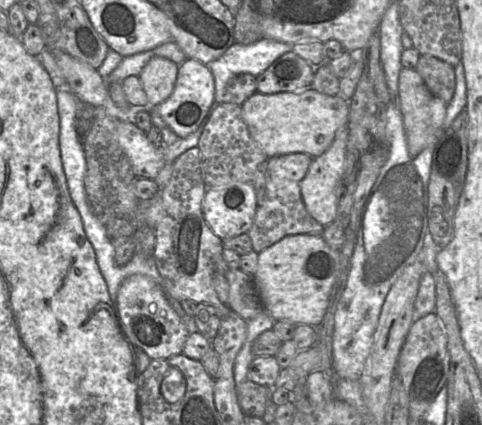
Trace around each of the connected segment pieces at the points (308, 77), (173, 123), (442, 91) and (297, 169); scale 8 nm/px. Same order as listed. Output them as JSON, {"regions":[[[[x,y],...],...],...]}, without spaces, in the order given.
{"regions":[[[[294,52],[284,53],[256,76],[257,92],[275,94],[311,88],[314,69]]],[[[186,58],[178,69],[176,83],[172,94],[158,105],[129,105],[122,109],[130,115],[129,121],[134,122],[134,117],[138,112],[150,112],[151,108],[156,110],[171,130],[180,138],[185,138],[200,126],[214,107],[215,82],[208,65],[194,58]]],[[[420,55],[415,67],[432,94],[448,104],[455,91],[454,67],[430,55]]],[[[291,153],[268,157],[259,167],[252,181],[256,192],[256,213],[248,231],[253,250],[257,253],[288,235],[322,235],[325,226],[319,224],[306,210],[300,191],[300,182],[313,158],[305,153]]]]}

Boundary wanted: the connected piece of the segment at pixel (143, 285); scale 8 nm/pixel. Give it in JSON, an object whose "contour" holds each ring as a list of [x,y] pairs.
{"contour":[[[133,274],[119,287],[115,306],[127,336],[150,359],[169,359],[183,353],[189,332],[171,307],[162,286],[146,275]]]}

